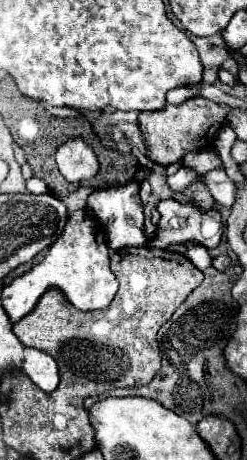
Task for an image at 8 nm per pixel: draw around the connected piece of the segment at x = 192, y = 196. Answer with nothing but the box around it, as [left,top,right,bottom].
[172,181,214,211]

